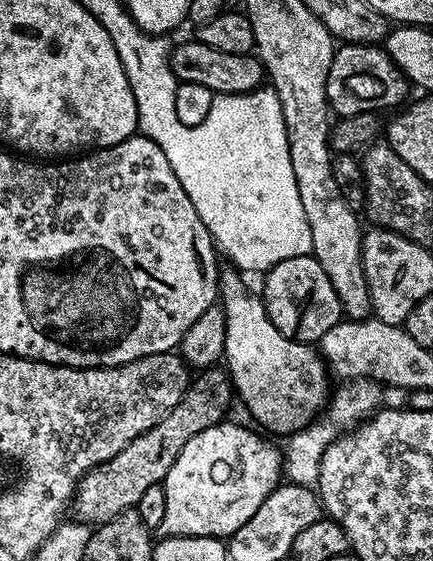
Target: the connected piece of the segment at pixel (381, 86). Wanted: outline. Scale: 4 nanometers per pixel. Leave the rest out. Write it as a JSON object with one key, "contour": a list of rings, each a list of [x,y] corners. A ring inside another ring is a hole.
{"contour":[[[346,43],[336,48],[327,80],[327,104],[336,118],[352,117],[358,113],[379,113],[383,109],[394,110],[408,100],[407,92],[412,92],[412,89],[411,82],[387,54],[386,48]]]}

